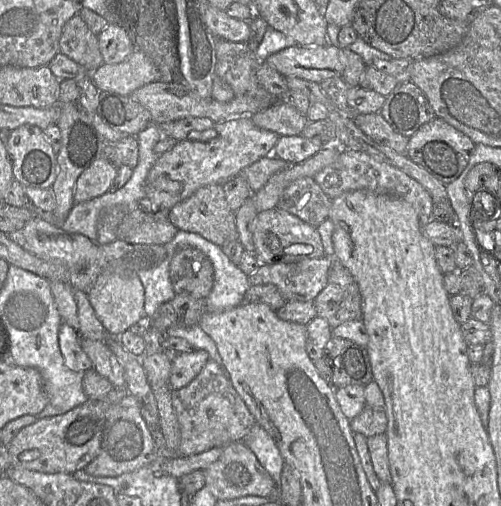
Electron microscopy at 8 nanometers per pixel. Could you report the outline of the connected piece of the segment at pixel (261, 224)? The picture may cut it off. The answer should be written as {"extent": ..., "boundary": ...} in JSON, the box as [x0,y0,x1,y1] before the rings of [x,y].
{"extent":[253,209,325,264],"boundary":[[[280,209],[259,212],[253,232],[254,255],[262,264],[295,263],[325,255],[317,228],[299,217]]]}

